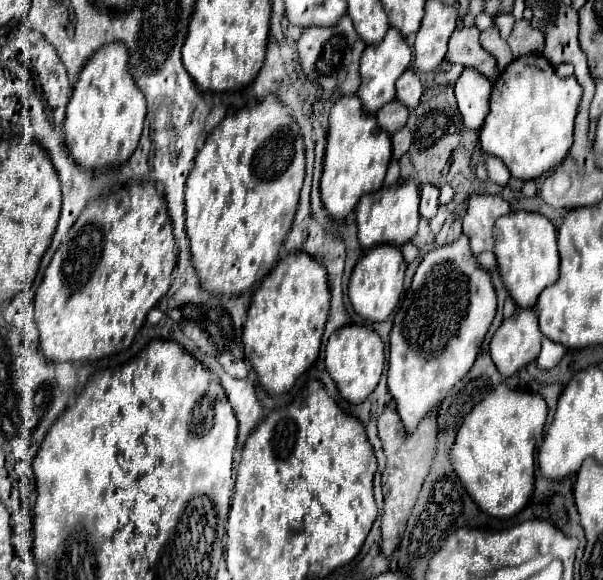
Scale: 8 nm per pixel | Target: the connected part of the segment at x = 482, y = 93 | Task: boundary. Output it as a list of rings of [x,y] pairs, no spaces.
[[[464,68],[454,86],[458,110],[464,118],[464,126],[470,130],[480,130],[488,116],[488,100],[492,86],[486,76],[474,68]]]

